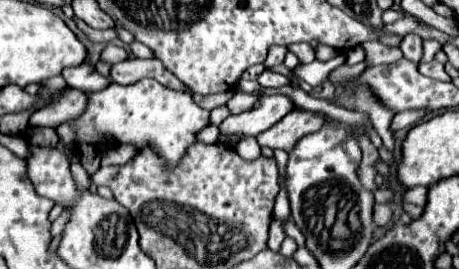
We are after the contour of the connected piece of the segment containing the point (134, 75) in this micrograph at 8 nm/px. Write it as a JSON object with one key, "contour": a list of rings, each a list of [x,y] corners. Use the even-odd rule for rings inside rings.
{"contour":[[[127,58],[111,66],[111,80],[117,84],[135,84],[143,78],[153,78],[171,90],[183,90],[191,94],[191,90],[181,80],[177,80],[171,72],[167,72],[167,68],[155,58],[153,60]]]}

